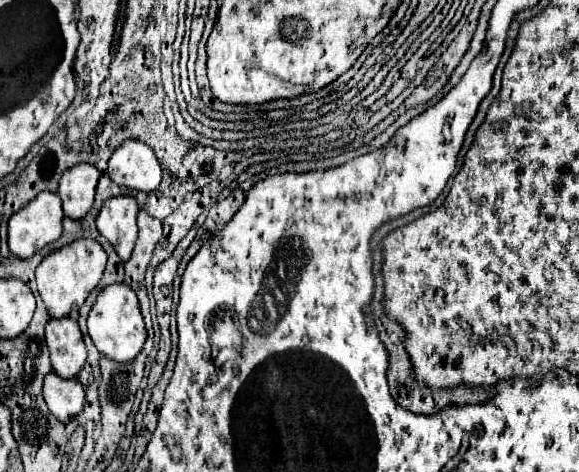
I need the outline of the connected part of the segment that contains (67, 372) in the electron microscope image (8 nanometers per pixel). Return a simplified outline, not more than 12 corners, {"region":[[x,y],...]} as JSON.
{"region":[[77,320],[45,330],[53,370],[75,378],[87,358]]}

